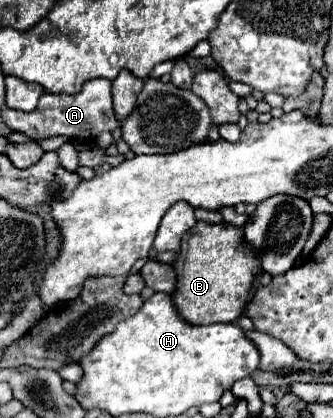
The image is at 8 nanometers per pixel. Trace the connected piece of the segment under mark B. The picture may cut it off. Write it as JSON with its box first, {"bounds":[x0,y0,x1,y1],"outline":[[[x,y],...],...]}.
{"bounds":[173,221,261,325],"outline":[[[197,221],[183,235],[181,251],[173,267],[177,271],[177,289],[173,297],[183,319],[193,325],[233,323],[249,301],[255,275],[261,273],[261,257],[245,241],[241,227],[225,221]]]}

